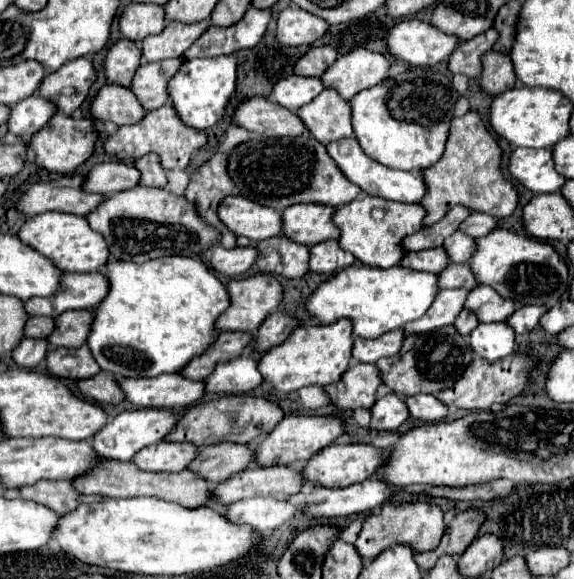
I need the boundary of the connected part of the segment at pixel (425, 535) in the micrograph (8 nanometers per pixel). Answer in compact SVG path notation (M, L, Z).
M422 501L406 505L384 505L378 515L366 515L354 547L362 559L374 559L378 557L378 553L382 553L392 545L408 545L414 551L430 551L438 545L442 533L444 533L444 521L438 505Z

